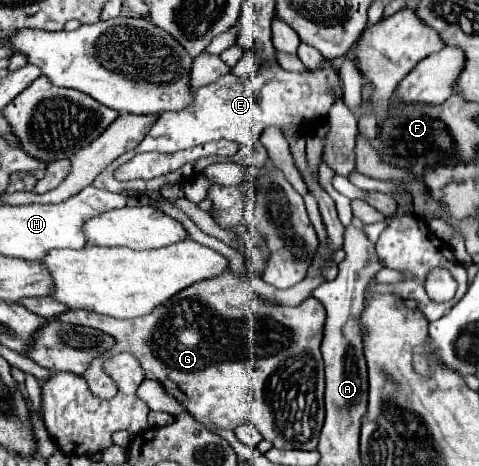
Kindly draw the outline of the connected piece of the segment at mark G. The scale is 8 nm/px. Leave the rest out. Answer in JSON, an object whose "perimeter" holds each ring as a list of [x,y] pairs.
{"perimeter":[[[228,268],[224,276],[214,276],[212,280],[202,280],[200,284],[188,286],[184,292],[180,292],[180,296],[172,296],[172,300],[166,300],[148,316],[116,320],[112,316],[98,316],[88,310],[72,310],[56,316],[56,320],[90,326],[116,338],[116,348],[98,356],[84,374],[90,390],[102,400],[108,400],[118,392],[116,384],[112,384],[112,378],[102,368],[104,362],[116,352],[132,352],[146,378],[158,380],[166,392],[204,426],[234,430],[240,424],[254,422],[260,434],[276,448],[316,450],[320,428],[324,424],[324,362],[320,344],[326,310],[320,300],[310,296],[304,300],[304,304],[292,308],[284,304],[268,304],[268,300],[252,296],[250,278],[246,274],[238,274]]]}

